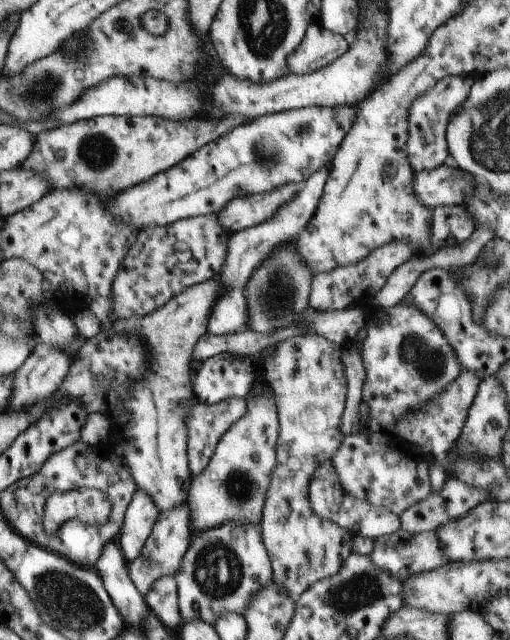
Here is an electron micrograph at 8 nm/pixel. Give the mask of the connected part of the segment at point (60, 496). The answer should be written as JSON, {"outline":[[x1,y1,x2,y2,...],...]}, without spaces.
{"outline":[[74,489,52,492,44,502,44,531,56,531,62,522,76,520,85,526,102,525,108,520,106,494,96,489]]}

